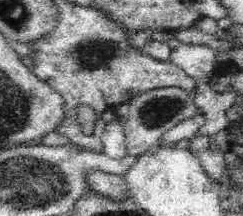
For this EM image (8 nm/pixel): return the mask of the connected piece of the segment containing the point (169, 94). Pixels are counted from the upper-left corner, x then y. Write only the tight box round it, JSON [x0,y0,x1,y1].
[122,88,198,155]

